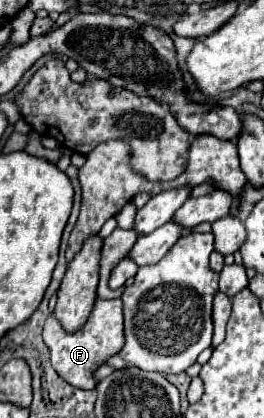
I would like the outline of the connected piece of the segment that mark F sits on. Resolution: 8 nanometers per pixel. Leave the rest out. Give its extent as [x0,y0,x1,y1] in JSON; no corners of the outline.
[44,298,124,390]

